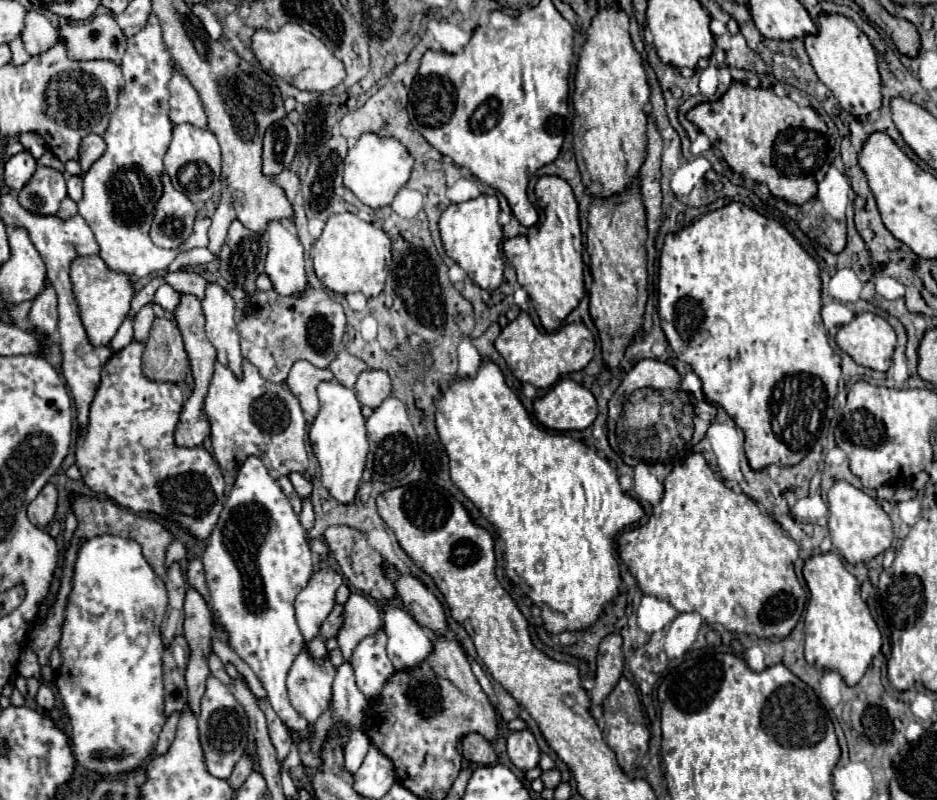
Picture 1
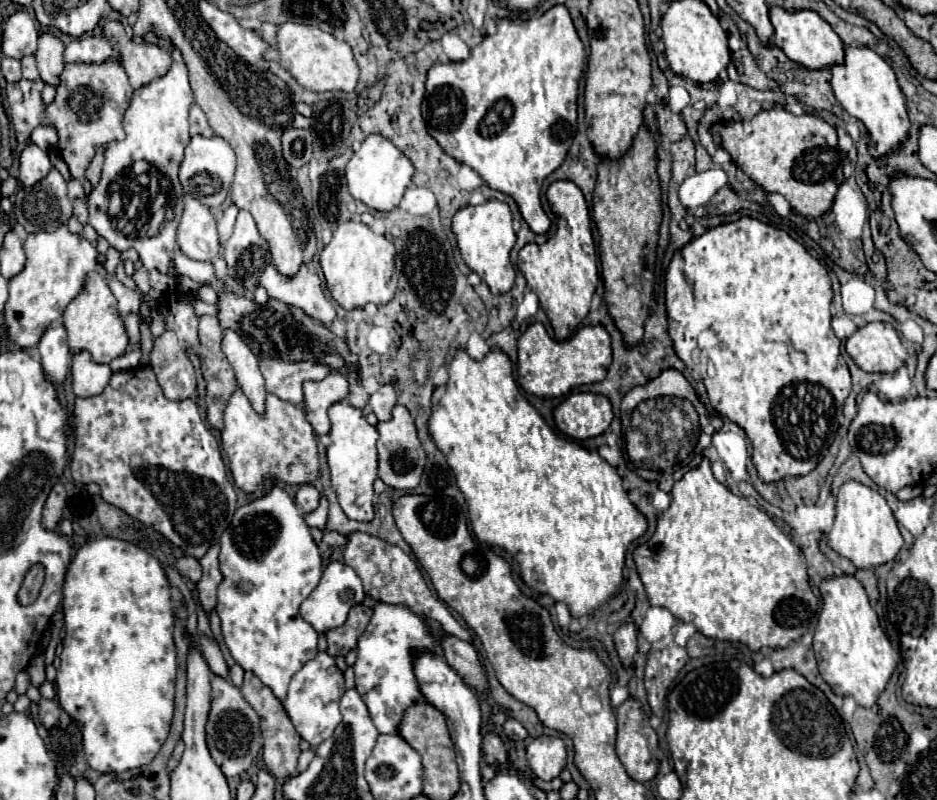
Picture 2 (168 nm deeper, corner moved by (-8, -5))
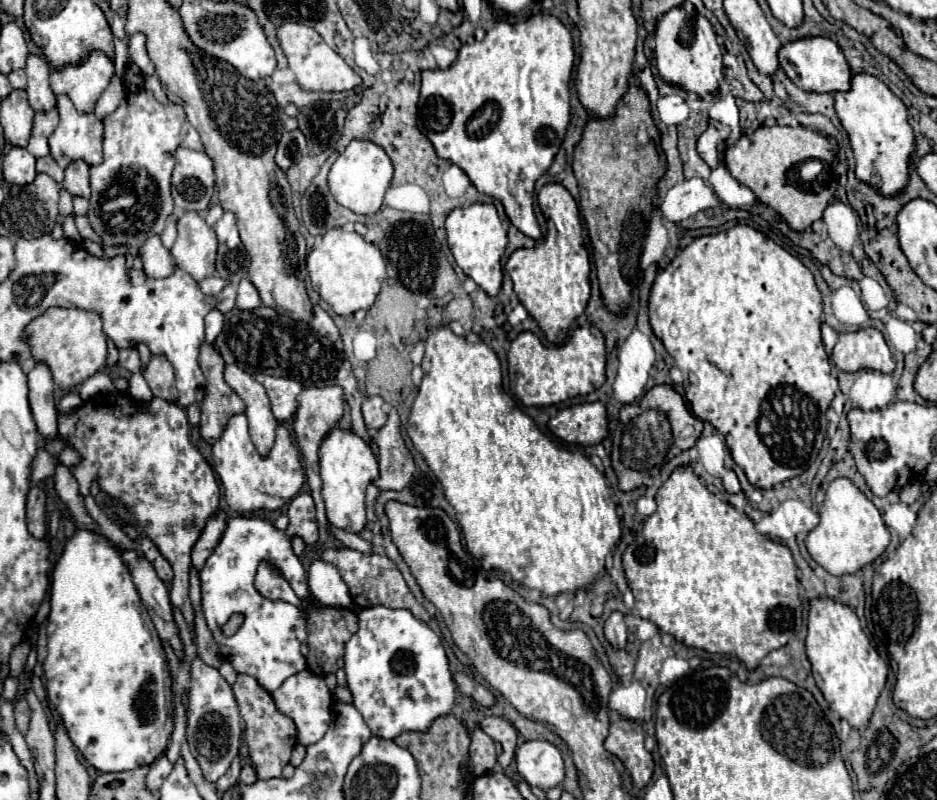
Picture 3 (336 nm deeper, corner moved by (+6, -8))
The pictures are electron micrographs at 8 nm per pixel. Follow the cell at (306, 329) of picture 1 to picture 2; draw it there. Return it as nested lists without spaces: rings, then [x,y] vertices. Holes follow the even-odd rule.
[[[283,359],[261,361],[261,373],[267,381],[267,391],[293,405],[303,403],[303,383],[321,381],[329,375],[329,369],[319,363],[285,363]]]

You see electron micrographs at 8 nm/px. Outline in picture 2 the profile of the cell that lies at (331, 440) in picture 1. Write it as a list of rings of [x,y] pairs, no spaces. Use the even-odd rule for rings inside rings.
[[[339,401],[329,409],[331,419],[331,447],[327,449],[331,483],[337,493],[341,509],[349,519],[371,521],[373,519],[373,481],[377,479],[377,439],[379,433],[367,423],[361,409],[351,407],[347,401]]]

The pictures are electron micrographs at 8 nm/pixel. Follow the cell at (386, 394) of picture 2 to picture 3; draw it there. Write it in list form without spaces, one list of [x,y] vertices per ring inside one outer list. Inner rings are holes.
[[[367,396],[363,400],[363,418],[367,428],[375,428],[379,430],[385,422],[387,422],[387,414],[383,412],[383,398],[381,396]]]

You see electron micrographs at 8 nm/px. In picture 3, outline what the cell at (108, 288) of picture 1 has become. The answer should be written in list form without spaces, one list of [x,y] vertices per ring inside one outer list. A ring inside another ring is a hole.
[[[49,308],[27,326],[25,334],[29,336],[33,358],[47,362],[53,380],[63,390],[81,384],[107,362],[107,338],[101,330],[101,316],[97,316],[97,312],[83,308]]]

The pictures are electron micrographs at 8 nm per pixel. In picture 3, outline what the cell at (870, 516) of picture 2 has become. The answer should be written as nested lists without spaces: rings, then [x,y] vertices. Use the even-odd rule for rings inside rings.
[[[837,478],[829,484],[825,502],[819,508],[821,522],[805,540],[811,558],[833,576],[855,574],[865,564],[877,560],[889,546],[889,530],[871,500],[847,478]]]

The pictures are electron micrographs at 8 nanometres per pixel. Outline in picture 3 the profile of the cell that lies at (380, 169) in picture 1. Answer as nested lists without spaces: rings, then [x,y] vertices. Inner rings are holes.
[[[353,140],[329,170],[329,190],[333,198],[355,214],[375,214],[393,178],[393,164],[383,148],[367,140]]]

